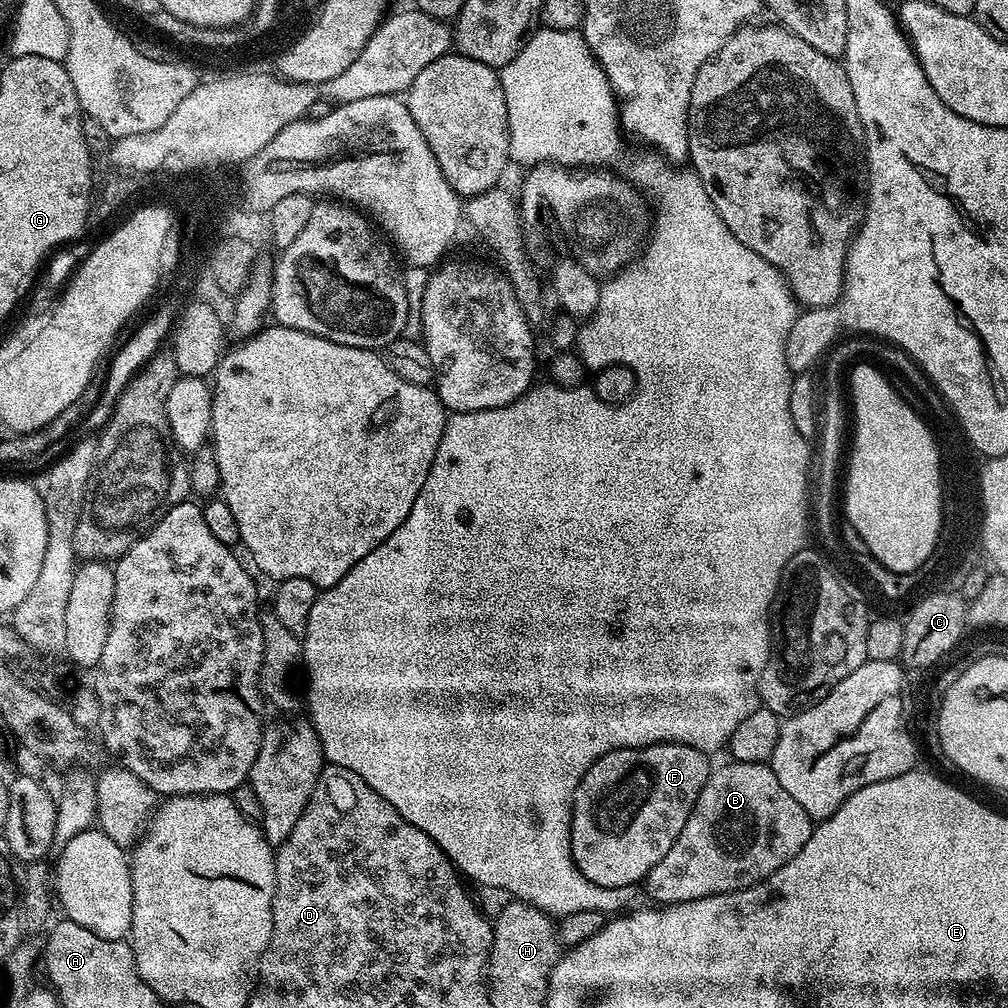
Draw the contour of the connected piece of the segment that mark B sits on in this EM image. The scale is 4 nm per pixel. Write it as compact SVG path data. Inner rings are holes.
M727 763L709 776L706 786L702 786L702 794L698 794L698 802L694 802L690 818L686 818L686 826L682 826L682 834L666 850L666 858L648 872L642 888L648 891L652 899L649 901L667 906L749 888L786 866L806 846L814 827L812 816L794 802L794 797L778 782L774 770L768 764Z

